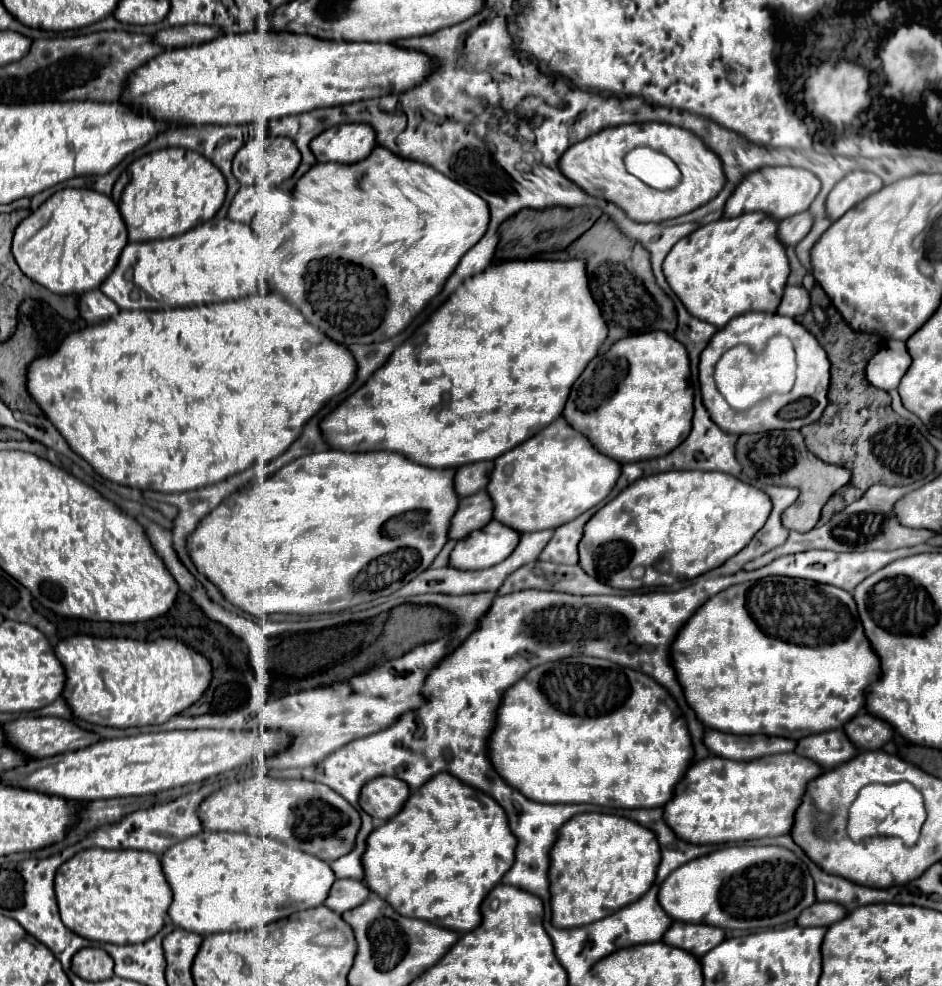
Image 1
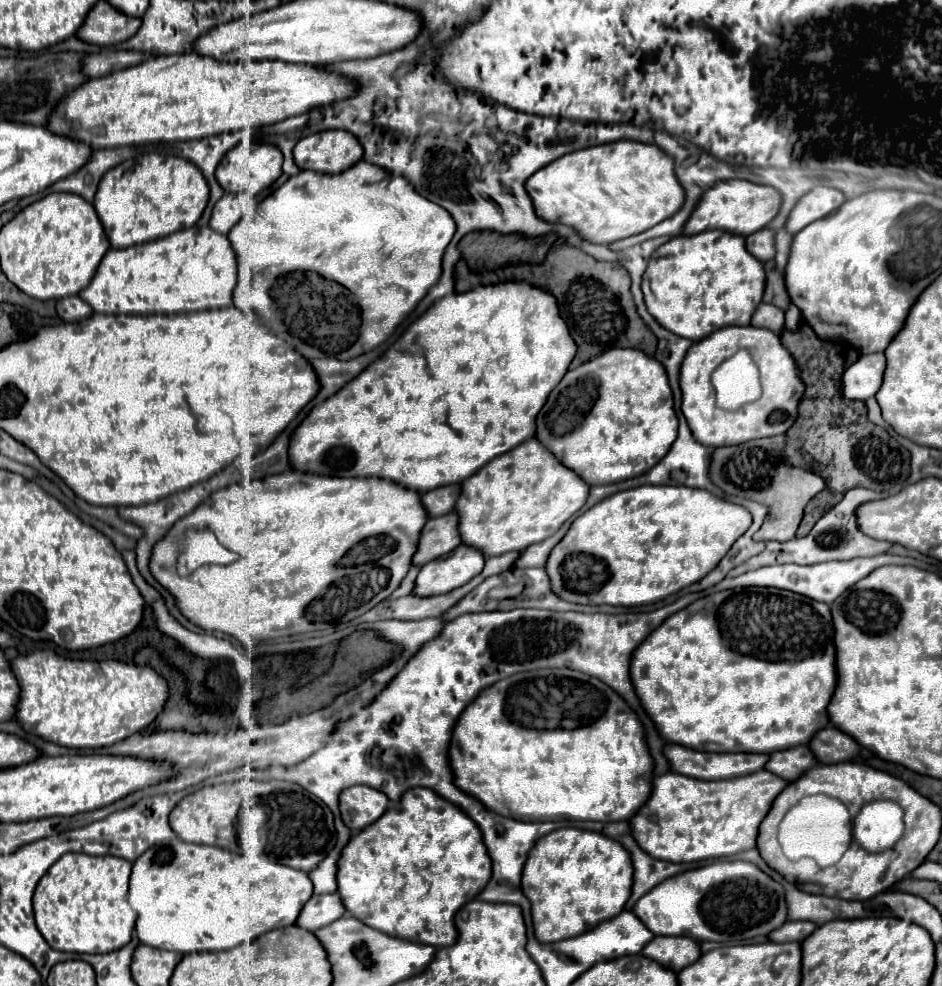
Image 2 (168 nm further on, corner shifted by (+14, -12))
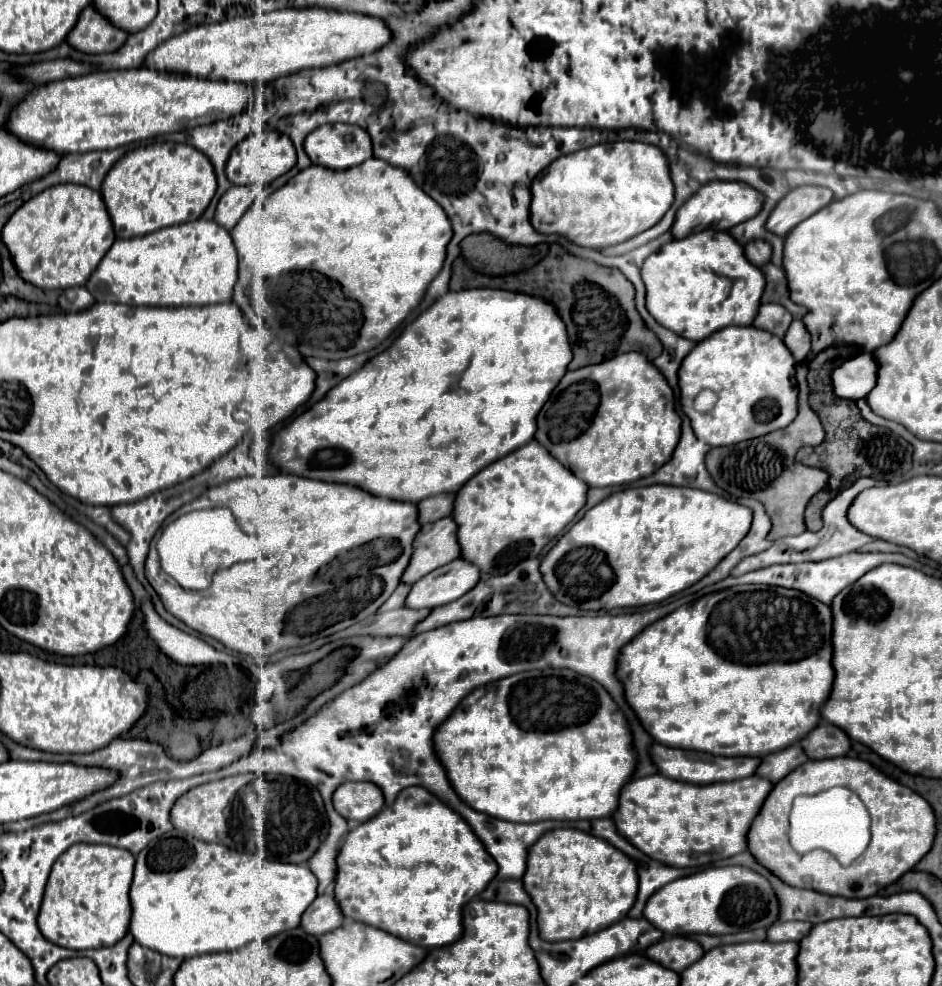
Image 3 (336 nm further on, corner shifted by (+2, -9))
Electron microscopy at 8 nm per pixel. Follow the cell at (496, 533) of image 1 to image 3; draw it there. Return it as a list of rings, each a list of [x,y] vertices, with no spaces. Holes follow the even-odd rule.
[[[459,557],[449,565],[425,575],[421,581],[417,581],[405,599],[405,607],[407,609],[441,607],[465,595],[469,589],[473,589],[477,581],[479,569],[471,563],[465,563],[465,559]]]

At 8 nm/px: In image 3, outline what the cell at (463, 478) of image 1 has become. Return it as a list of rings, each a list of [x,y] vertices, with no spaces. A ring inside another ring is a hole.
[[[441,493],[441,495],[433,495],[433,497],[419,501],[417,503],[419,523],[425,525],[427,521],[433,523],[433,521],[439,521],[441,517],[451,515],[453,501],[455,501],[455,493]]]

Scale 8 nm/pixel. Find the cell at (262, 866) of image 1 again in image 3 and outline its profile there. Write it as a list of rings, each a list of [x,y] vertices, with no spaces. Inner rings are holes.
[[[177,829],[165,833],[147,845],[135,857],[135,875],[131,883],[131,921],[133,939],[161,955],[195,957],[205,953],[235,951],[249,941],[269,939],[285,929],[295,929],[303,911],[317,897],[317,879],[307,865],[289,865],[269,861],[255,853],[237,853],[219,843],[205,843]]]

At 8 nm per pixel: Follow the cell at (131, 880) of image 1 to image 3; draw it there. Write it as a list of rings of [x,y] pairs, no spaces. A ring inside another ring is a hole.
[[[75,843],[53,863],[37,925],[43,937],[67,949],[99,949],[117,943],[131,917],[129,885],[135,857],[119,847]]]

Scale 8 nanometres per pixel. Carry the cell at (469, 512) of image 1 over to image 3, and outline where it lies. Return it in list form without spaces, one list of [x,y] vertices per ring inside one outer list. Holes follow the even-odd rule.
[[[451,517],[421,525],[413,541],[413,555],[401,577],[401,583],[413,585],[433,569],[457,559],[459,553],[461,549],[457,545],[457,525]]]

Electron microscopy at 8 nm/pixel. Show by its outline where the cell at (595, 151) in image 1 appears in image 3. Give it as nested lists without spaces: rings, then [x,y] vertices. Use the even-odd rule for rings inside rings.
[[[617,141],[559,157],[533,179],[531,195],[529,221],[537,233],[563,235],[579,247],[603,249],[653,227],[673,203],[673,183],[661,149]]]

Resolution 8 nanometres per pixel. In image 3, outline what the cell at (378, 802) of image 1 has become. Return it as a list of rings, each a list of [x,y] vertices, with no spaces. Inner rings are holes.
[[[343,783],[333,791],[333,807],[353,821],[367,821],[383,807],[383,793],[373,783]]]

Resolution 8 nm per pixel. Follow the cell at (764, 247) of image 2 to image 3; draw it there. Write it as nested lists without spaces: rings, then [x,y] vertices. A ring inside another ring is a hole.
[[[761,239],[749,241],[749,243],[743,247],[743,251],[745,251],[745,257],[747,257],[755,267],[761,267],[761,265],[765,265],[765,263],[771,259],[771,245],[765,243],[765,241],[761,241]]]

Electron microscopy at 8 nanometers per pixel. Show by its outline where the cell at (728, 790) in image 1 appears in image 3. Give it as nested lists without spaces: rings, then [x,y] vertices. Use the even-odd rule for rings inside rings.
[[[649,775],[641,779],[627,781],[619,793],[619,807],[613,813],[615,827],[619,835],[623,835],[631,845],[635,845],[647,857],[661,861],[669,867],[701,867],[713,863],[713,851],[721,853],[721,857],[733,857],[747,849],[747,831],[761,809],[761,803],[769,795],[773,787],[771,781],[751,775],[737,781],[727,783],[711,783],[711,785],[693,785],[683,781],[673,781],[663,775]]]

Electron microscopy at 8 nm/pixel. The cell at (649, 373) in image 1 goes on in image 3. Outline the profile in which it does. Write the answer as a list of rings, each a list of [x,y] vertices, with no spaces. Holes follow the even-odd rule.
[[[623,353],[623,355],[617,355],[609,361],[603,361],[599,365],[589,365],[589,367],[583,367],[583,369],[577,369],[577,371],[567,371],[565,377],[559,381],[559,385],[553,389],[549,401],[541,407],[541,411],[537,415],[537,433],[535,433],[535,441],[541,443],[563,467],[567,467],[575,477],[585,481],[589,487],[627,485],[627,483],[633,483],[637,479],[651,475],[661,465],[665,465],[665,461],[669,461],[669,457],[673,455],[673,449],[677,445],[677,437],[681,437],[681,419],[679,419],[679,415],[675,413],[675,407],[673,407],[673,391],[665,383],[665,379],[661,377],[661,373],[641,353]]]

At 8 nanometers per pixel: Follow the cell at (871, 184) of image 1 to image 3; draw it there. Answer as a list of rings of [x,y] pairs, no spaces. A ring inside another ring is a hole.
[[[795,187],[775,205],[765,227],[775,235],[785,237],[797,223],[811,217],[831,201],[833,193],[825,187]]]

